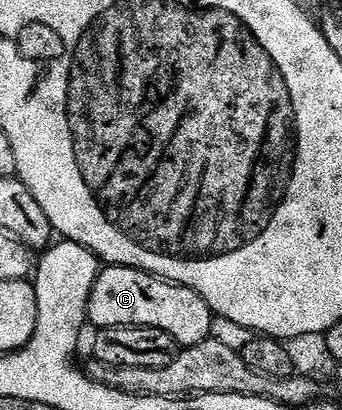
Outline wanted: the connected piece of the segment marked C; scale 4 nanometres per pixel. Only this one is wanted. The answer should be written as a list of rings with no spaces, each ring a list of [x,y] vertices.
[[[106,266],[99,271],[86,315],[95,329],[128,326],[164,330],[164,334],[172,334],[182,348],[191,348],[210,339],[210,327],[215,318],[204,298],[191,288],[172,284],[139,268],[117,266]]]

